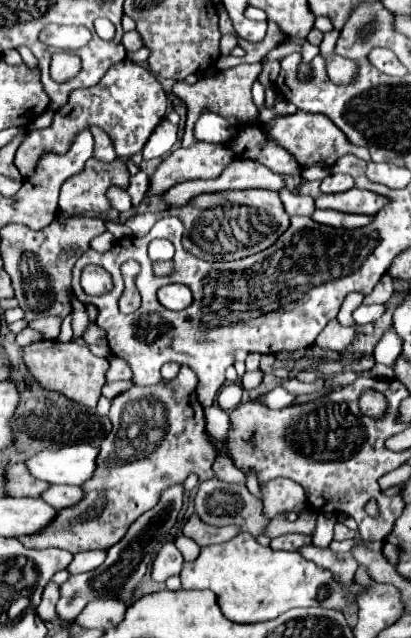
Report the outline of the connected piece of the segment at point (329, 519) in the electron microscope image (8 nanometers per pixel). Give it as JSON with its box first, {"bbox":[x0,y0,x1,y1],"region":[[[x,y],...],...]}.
{"bbox":[312,513,337,548],"region":[[[319,513],[317,516],[316,530],[312,542],[316,546],[326,548],[334,538],[334,525],[337,522],[336,514]]]}

